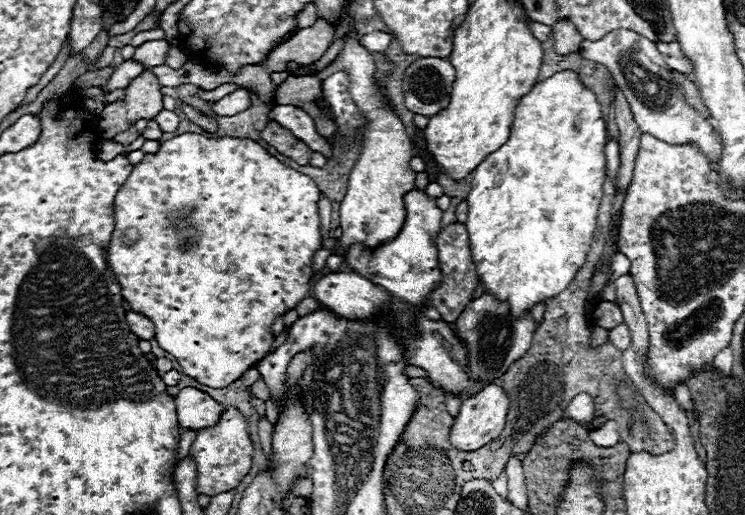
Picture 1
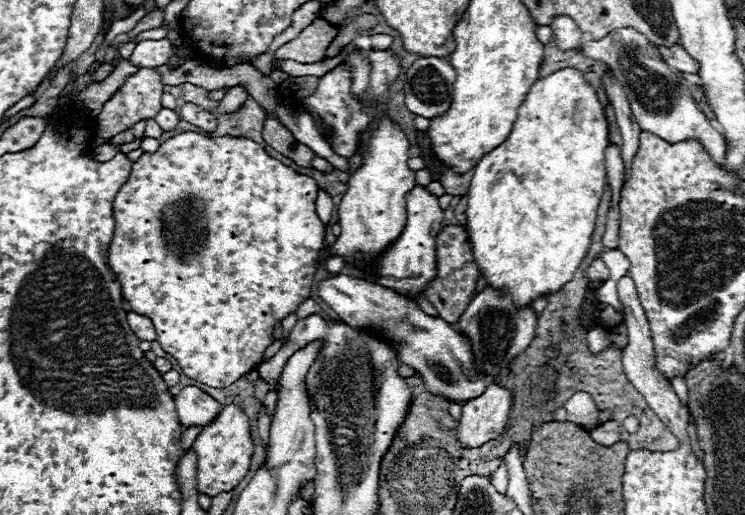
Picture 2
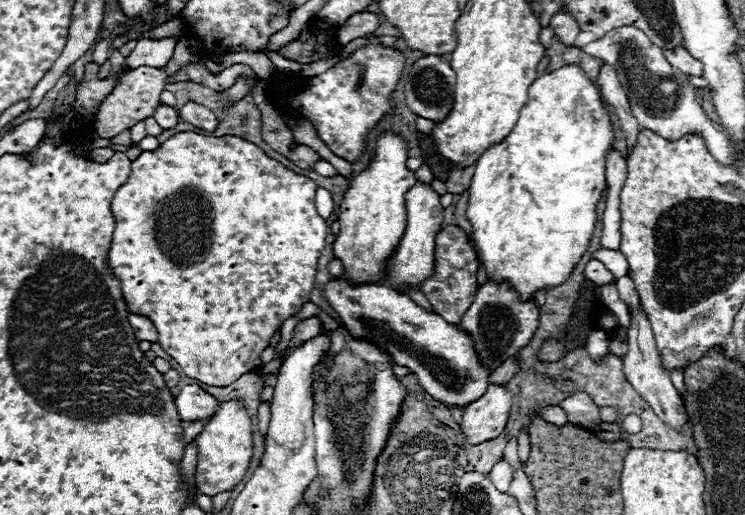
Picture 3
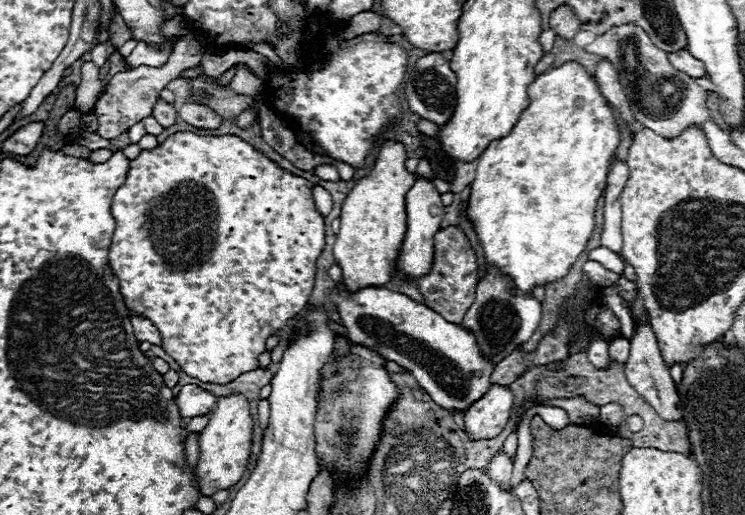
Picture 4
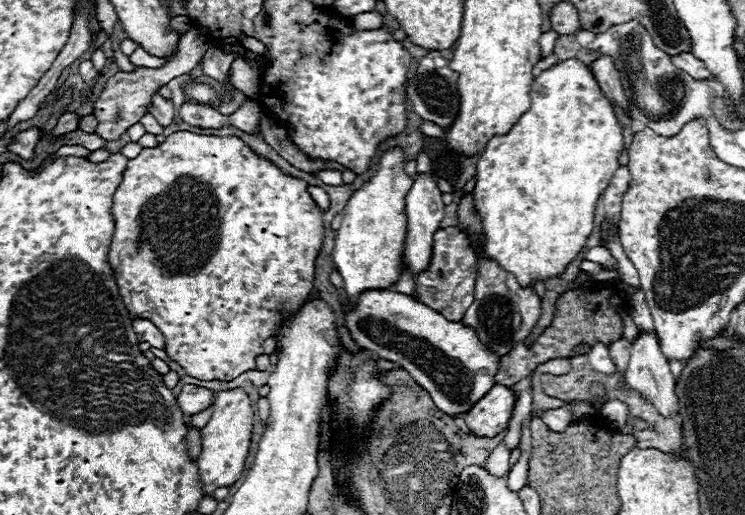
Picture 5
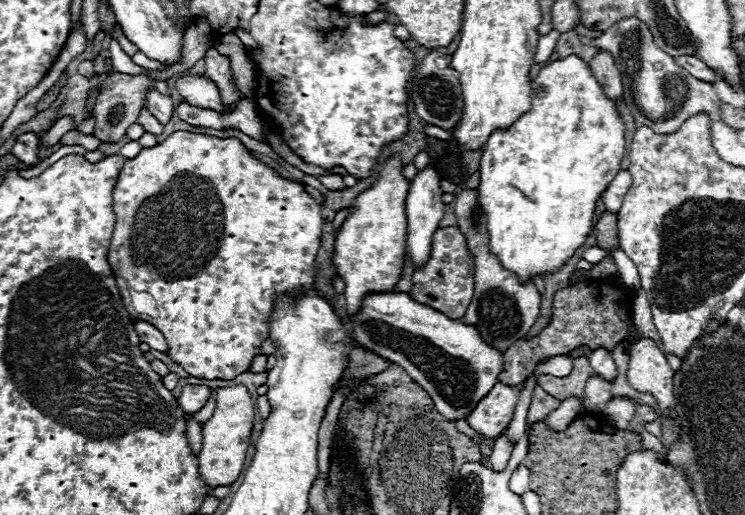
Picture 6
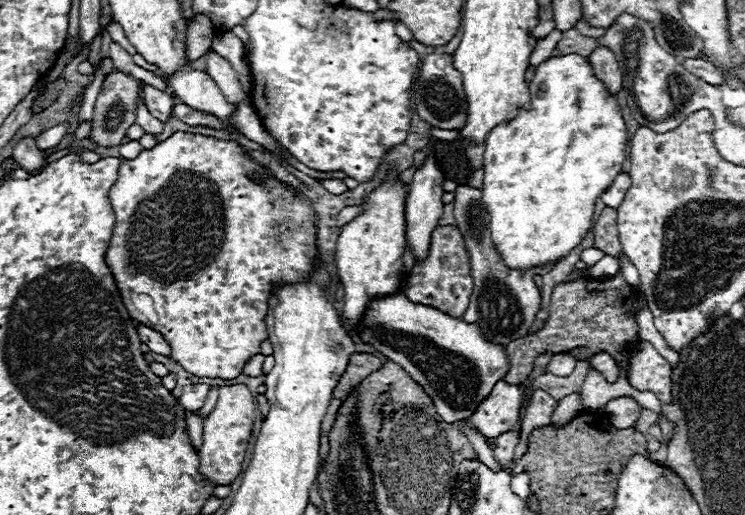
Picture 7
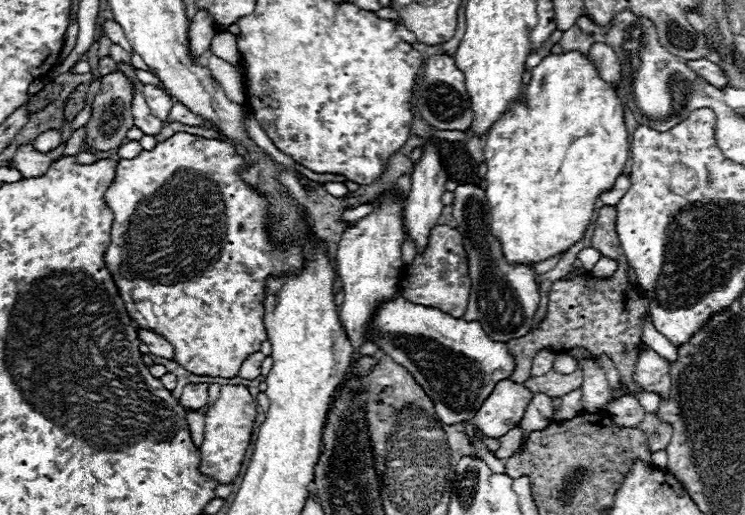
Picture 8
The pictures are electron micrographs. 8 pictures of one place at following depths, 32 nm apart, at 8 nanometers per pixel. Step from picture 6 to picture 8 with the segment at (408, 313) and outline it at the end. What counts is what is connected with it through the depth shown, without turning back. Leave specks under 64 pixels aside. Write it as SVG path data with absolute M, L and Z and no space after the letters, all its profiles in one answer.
M394 298L382 306L382 310L374 318L374 326L370 330L370 342L376 342L384 354L388 354L394 362L406 366L414 380L424 388L424 392L432 398L438 418L444 424L460 424L474 418L482 402L492 394L494 386L500 380L510 378L516 368L514 356L510 354L504 342L494 342L480 326L480 322L466 322L462 318L454 318L438 308L422 306L406 302L404 298Z

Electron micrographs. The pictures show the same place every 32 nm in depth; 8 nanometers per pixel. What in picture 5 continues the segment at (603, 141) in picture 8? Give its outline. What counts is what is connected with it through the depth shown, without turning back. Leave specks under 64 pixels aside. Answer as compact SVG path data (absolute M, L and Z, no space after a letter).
M578 58L542 70L532 82L530 98L530 110L520 116L510 132L494 136L486 144L478 160L474 188L474 210L484 224L486 254L512 272L520 286L564 272L568 262L584 248L594 230L596 202L618 170L618 156L624 150L622 124L616 118L614 104L602 94L592 72Z

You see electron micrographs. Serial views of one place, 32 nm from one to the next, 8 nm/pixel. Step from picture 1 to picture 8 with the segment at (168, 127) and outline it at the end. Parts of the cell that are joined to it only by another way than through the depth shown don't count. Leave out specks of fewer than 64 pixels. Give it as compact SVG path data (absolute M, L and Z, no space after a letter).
M144 84L144 98L146 98L146 104L150 106L150 112L156 118L162 118L162 120L168 118L174 100L164 90L160 90L160 88L152 86L152 84Z

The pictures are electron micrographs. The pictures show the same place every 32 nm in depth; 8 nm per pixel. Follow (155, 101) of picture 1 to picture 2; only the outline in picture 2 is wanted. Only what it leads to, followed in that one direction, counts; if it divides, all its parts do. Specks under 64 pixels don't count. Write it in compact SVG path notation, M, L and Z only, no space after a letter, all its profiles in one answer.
M140 68L136 74L128 76L126 82L114 92L114 96L104 102L98 114L98 136L104 140L110 140L112 136L132 128L136 122L154 118L154 114L162 108L162 102L160 102L162 90L164 90L162 76L154 68Z

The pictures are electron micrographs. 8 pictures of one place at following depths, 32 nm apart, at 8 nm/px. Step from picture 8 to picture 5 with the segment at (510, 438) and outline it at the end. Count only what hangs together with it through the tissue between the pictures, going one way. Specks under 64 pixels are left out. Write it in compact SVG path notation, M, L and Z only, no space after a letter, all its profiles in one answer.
M504 440L496 446L496 450L490 454L488 462L486 462L486 468L492 472L492 474L506 474L508 472L508 458L510 458L510 450L508 446L504 444Z

